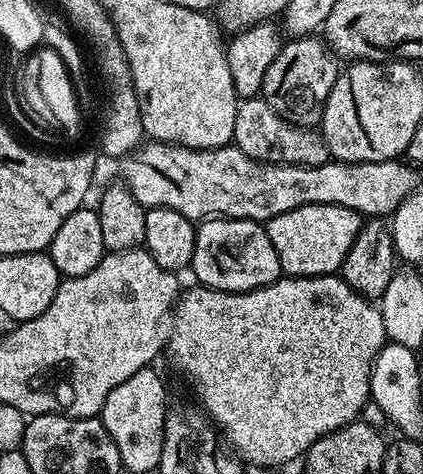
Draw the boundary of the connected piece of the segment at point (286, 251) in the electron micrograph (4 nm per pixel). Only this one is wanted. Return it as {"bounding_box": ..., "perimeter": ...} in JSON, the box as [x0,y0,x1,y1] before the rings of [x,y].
{"bounding_box":[266,204,362,278],"perimeter":[[[310,204],[269,218],[266,229],[274,252],[278,252],[281,271],[294,278],[313,278],[319,274],[336,274],[343,267],[346,252],[350,252],[350,244],[354,244],[361,225],[362,216],[356,210]]]}

